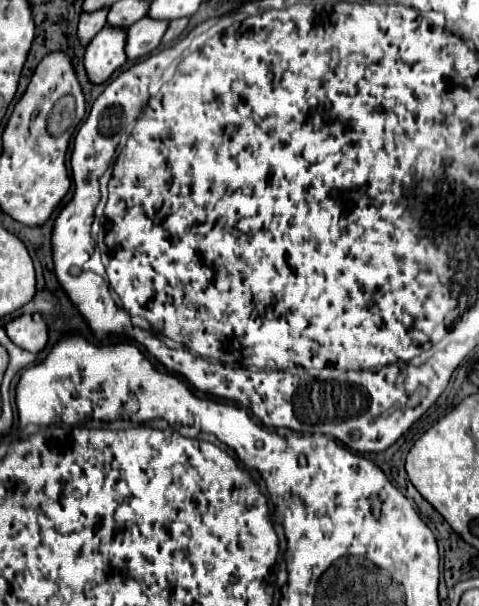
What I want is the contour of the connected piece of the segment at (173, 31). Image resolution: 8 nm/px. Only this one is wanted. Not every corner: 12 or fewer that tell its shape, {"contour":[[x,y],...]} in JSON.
{"contour":[[186,17],[174,19],[168,25],[162,43],[174,41],[180,37],[186,27]]}

